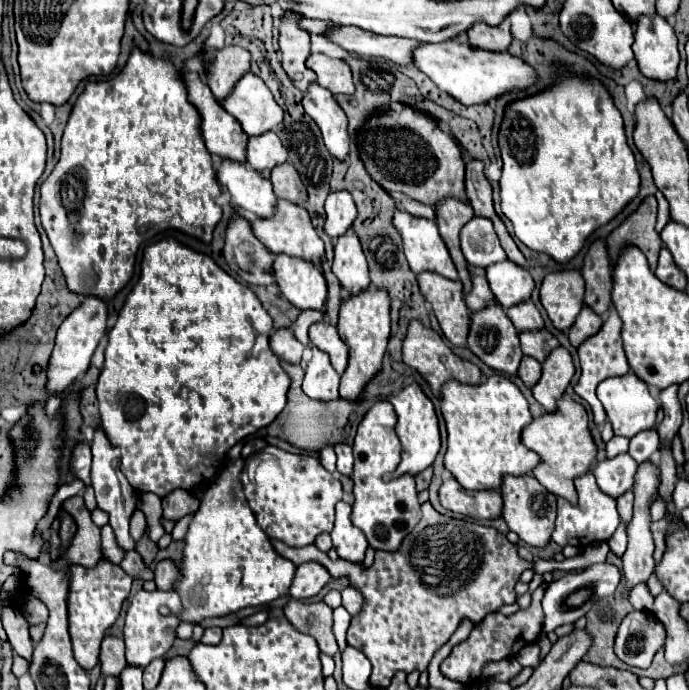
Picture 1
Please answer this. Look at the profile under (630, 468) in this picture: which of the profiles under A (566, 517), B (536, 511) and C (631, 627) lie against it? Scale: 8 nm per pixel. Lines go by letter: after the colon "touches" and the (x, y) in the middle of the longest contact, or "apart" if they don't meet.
A: touches (601, 489)
B: apart
C: apart

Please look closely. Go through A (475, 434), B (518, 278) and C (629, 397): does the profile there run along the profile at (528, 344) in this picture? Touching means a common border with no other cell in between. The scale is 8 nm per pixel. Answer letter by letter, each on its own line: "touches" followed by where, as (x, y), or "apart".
A: apart
B: apart
C: apart

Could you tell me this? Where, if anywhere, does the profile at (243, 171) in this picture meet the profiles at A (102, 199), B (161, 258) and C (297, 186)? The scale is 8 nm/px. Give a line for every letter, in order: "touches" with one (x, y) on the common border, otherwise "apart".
A: touches (217, 181)
B: apart
C: touches (272, 189)

